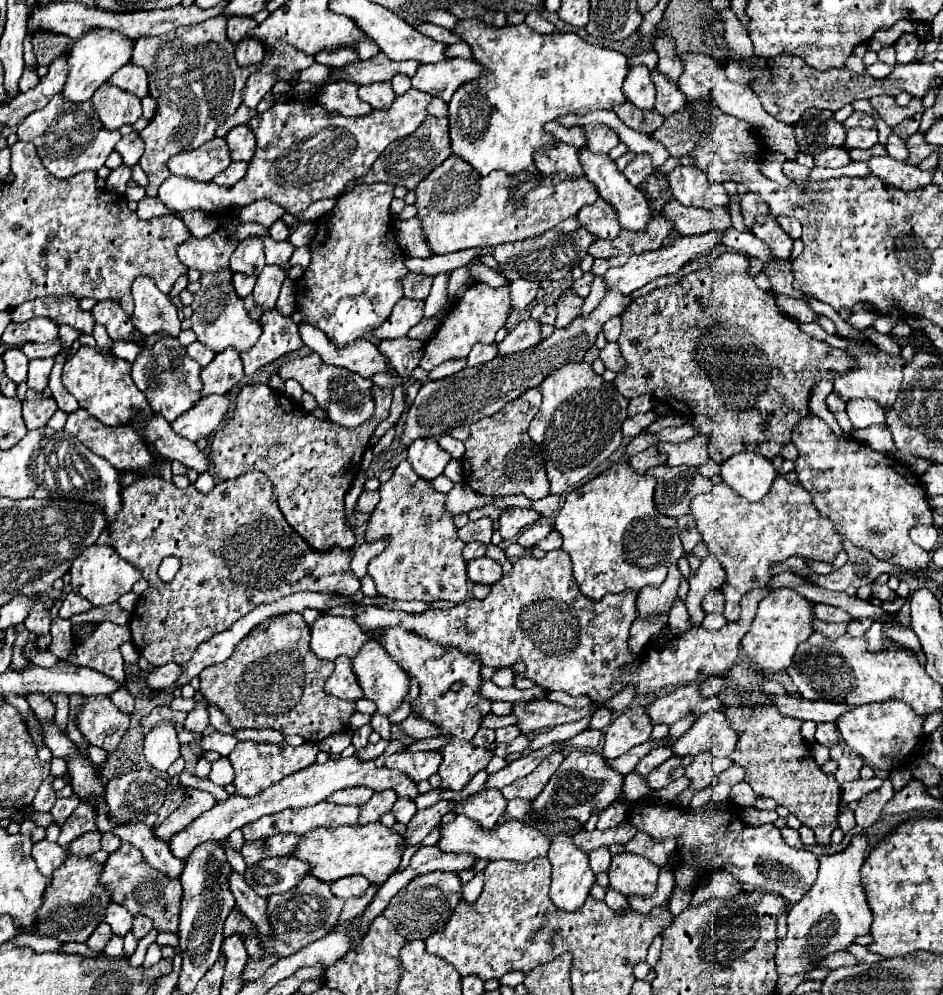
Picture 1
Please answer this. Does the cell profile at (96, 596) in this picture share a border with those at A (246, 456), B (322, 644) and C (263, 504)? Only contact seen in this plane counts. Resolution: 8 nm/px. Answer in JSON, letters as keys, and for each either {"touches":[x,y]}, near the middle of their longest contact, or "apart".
{"A":"apart","B":"apart","C":{"touches":[126,560]}}

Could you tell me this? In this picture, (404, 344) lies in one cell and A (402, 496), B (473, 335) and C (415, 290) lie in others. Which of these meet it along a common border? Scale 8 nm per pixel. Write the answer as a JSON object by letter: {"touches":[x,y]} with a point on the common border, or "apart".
{"A":"apart","B":{"touches":[422,353]},"C":"apart"}

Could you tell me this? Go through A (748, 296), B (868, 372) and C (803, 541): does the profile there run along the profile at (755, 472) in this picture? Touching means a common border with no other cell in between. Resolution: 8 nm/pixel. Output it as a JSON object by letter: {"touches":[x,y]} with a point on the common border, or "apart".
{"A":{"touches":[750,451]},"B":"apart","C":{"touches":[746,498]}}

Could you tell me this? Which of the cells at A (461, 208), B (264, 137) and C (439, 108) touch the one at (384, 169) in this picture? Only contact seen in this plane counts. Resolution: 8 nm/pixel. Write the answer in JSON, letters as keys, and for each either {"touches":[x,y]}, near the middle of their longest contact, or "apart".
{"A":{"touches":[431,171]},"B":{"touches":[388,146]},"C":{"touches":[437,116]}}

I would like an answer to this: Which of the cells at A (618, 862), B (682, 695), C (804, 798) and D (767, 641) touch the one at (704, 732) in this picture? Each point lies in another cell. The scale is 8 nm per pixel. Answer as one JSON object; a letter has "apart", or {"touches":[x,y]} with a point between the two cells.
{"A":"apart","B":{"touches":[709,711]},"C":{"touches":[735,728]},"D":"apart"}

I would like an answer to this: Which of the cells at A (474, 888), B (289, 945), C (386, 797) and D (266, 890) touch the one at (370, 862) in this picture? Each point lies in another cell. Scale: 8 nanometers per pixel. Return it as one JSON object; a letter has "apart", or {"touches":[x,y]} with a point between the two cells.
{"A":"apart","B":{"touches":[320,879]},"C":{"touches":[369,822]},"D":{"touches":[306,861]}}

